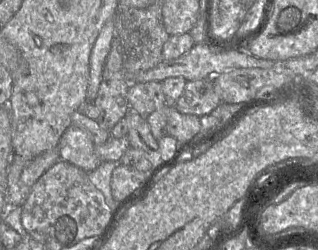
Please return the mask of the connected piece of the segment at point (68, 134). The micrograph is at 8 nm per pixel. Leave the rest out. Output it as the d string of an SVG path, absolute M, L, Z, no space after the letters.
M71 124L61 136L58 150L60 159L87 172L92 172L101 164L89 134L74 124Z

